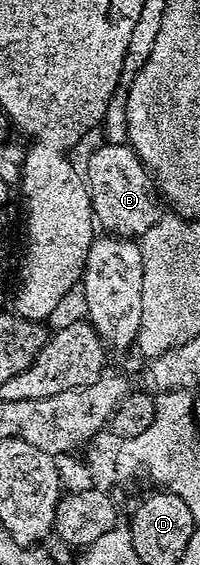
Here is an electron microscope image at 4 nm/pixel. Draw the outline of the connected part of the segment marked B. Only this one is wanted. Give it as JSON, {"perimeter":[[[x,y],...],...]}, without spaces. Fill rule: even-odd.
{"perimeter":[[[98,144],[94,148],[93,154],[87,158],[86,165],[89,166],[83,169],[96,224],[100,228],[102,225],[106,234],[119,238],[140,239],[163,216],[153,176],[137,158],[137,152],[128,144],[104,144]]]}

